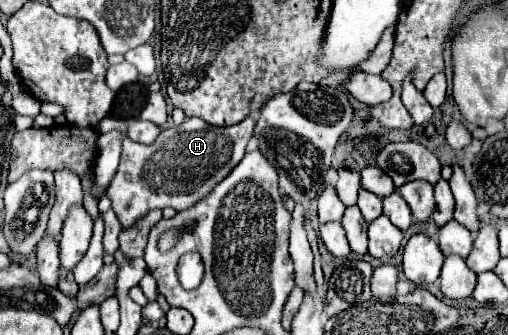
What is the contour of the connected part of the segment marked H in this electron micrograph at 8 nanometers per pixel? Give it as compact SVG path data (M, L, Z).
M252 116L228 128L210 126L202 118L186 118L184 124L162 130L150 146L124 138L120 168L106 192L122 230L132 228L142 216L146 216L150 212L150 200L160 192L172 192L170 200L178 212L192 208L198 200L208 196L242 160L254 124L256 120Z

